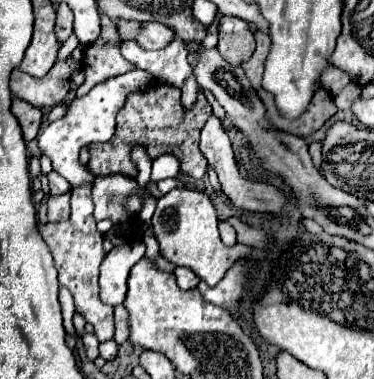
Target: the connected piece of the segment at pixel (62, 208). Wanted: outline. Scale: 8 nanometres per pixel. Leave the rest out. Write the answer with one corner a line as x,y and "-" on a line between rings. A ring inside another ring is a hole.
69,194
49,198
47,218
49,218
49,222
61,222
61,220
69,218

